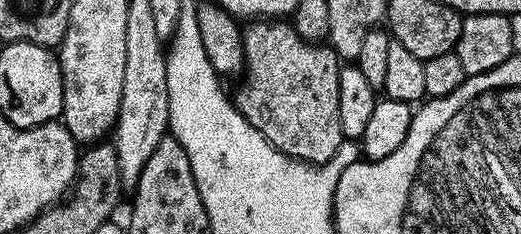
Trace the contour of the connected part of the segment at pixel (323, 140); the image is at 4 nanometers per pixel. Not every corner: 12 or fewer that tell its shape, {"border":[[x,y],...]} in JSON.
{"border":[[287,22],[241,32],[233,103],[274,148],[324,164],[345,142],[341,61]]}

